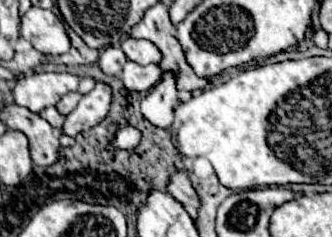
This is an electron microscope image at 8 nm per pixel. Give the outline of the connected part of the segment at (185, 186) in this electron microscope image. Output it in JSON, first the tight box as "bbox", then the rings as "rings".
{"bbox":[166,171,200,209],"rings":[[[174,171],[166,183],[166,189],[168,193],[180,201],[184,207],[190,207],[190,209],[198,209],[200,205],[200,199],[196,195],[196,191],[192,189],[192,183],[188,179],[188,175],[184,171]]]}

